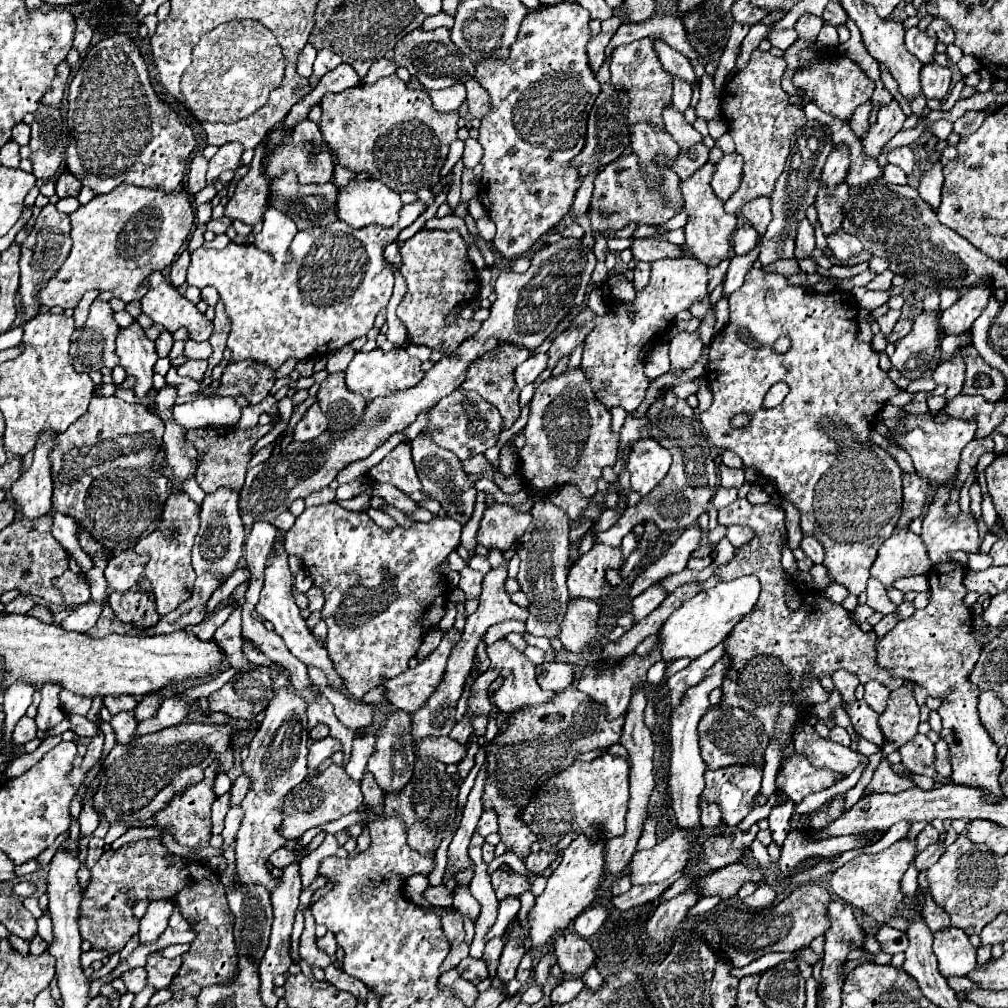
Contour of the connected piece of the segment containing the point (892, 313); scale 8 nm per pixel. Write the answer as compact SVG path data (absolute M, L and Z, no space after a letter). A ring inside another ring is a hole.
M889 310L885 316L877 318L877 324L879 324L879 328L881 328L881 334L889 336L889 334L893 332L893 326L895 326L895 322L899 320L899 316L901 316L899 310Z

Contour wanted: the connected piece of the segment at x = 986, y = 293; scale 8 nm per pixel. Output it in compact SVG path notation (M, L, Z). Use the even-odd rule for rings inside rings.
M979 284L969 288L969 292L961 292L961 298L939 316L939 326L945 336L961 334L971 330L971 324L985 310L993 290L989 284Z

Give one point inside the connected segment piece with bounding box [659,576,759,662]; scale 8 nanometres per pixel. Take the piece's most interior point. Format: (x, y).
(703, 621)

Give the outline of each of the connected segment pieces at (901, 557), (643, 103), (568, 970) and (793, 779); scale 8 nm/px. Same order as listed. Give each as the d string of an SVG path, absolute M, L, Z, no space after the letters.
M895 530L893 536L881 544L877 560L871 568L871 576L877 578L885 588L891 588L895 580L903 576L915 576L929 570L931 564L925 556L925 546L915 542L921 542L921 538L913 532Z
M647 36L615 48L611 56L611 64L609 64L611 84L615 88L621 88L629 96L629 114L627 114L629 128L633 128L637 122L647 122L647 124L653 124L653 128L657 130L665 130L663 110L671 102L673 76L663 68L657 52L653 50L653 42L655 38Z
M565 930L561 936L555 938L555 952L563 974L573 978L575 976L581 978L585 970L595 966L595 960L597 960L597 954L593 952L591 944L569 930Z
M793 754L779 770L777 776L777 786L787 792L787 796L799 804L805 796L821 792L825 788L829 788L831 784L835 784L835 780L839 778L839 772L827 770L827 768L813 768L807 758L803 758L801 754Z

